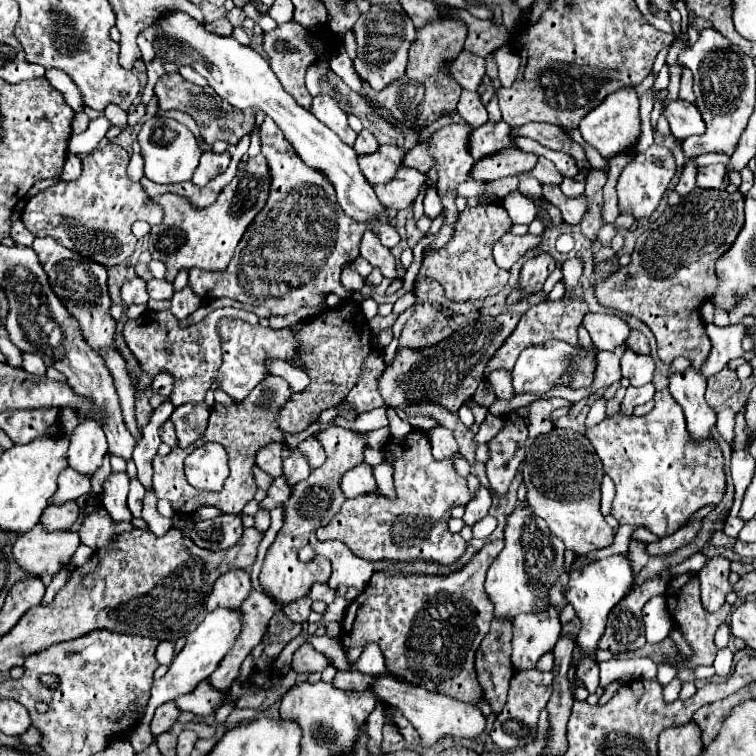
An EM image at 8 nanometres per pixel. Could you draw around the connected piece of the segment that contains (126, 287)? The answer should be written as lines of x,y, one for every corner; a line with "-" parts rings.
135,276
129,284
123,284
121,298
125,300
127,306
131,306
131,304
147,304
149,294
145,290
145,280
139,278
139,276

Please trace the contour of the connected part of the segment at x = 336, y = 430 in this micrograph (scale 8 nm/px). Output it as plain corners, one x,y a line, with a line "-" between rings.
333,426
333,428
327,428
327,430
317,434
321,446
327,452
327,460
321,468
313,470
307,480
293,486
293,492
291,492
289,500
283,504
283,508
285,508
283,528
279,530
271,548
267,550
265,564
263,564
261,574
259,574
259,580
261,580
263,588
273,596
275,602
287,604
287,602
299,600
299,598
307,596
309,588
315,582
327,582
329,580
331,562
327,558
317,556
309,562
301,562
297,554
303,546
309,544
309,534
313,530
317,530
319,526
325,526
325,522
329,522
337,514
337,510
341,510
343,502
347,500
343,490
341,490
343,474
347,470
351,470
355,464
363,462
365,448
369,448
369,446
371,448
381,448
389,440
389,436
391,436
389,428
379,428
379,430
359,434
355,430
347,430
347,428
341,428
341,426

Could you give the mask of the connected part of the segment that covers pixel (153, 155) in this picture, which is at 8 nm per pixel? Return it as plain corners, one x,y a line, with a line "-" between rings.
153,116
141,124
137,140
141,146
141,156
145,160
145,176
157,184
191,180
195,168
199,166
201,150
197,146
197,140
193,132
185,124
179,124
177,120

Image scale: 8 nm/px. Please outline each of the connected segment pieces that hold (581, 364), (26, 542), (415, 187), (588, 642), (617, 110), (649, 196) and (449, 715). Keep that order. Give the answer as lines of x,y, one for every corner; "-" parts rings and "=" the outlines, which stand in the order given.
547,340
545,344
539,346
529,346
521,352
515,368
513,368
513,390
515,394
547,394
549,390
559,388
559,378
563,374
569,376
569,388
579,390
579,388
589,388
589,382
593,382
593,370
597,366
595,358
597,350
595,348
583,348
583,346
569,346
567,342
561,340
=
41,524
21,534
13,546
13,556
23,570
33,576
57,574
79,546
79,534
65,528
49,532
=
399,166
397,168
397,178
393,178
393,182
389,184
381,184
381,186
373,186
379,202
389,210
403,210
409,208
413,204
413,200
419,194
421,184
427,180
425,174
421,174
419,170
413,170
409,166
=
627,552
625,554
613,554
605,560
589,564
587,568
583,568
583,572
571,572
569,574
565,598
575,608
579,620
583,620
583,632
579,632
579,636
577,636
577,642
581,646
581,658
593,656
593,650
597,648
597,642
605,630
607,616
609,616
611,608
621,598
625,598
625,594
629,592
629,588
633,584
633,576
635,576
635,570
631,566
631,558
=
623,88
609,94
595,110
591,110
579,124
579,130
587,144
597,148
603,158
613,158
619,152
629,150
639,136
639,98
633,88
=
653,144
649,150
637,154
635,160
625,166
617,182
621,214
631,214
635,220
647,220
659,206
663,192
667,190
667,184
671,182
673,174
675,174
675,158
667,148
=
377,676
373,686
369,688
373,694
379,694
383,702
395,706
403,712
403,716
415,726
423,744
431,746
441,736
459,736
459,738
477,738
485,728
485,716
477,706
469,706
469,702
461,702
457,698
449,698
437,692
429,692
425,688
413,688
397,682
393,676

